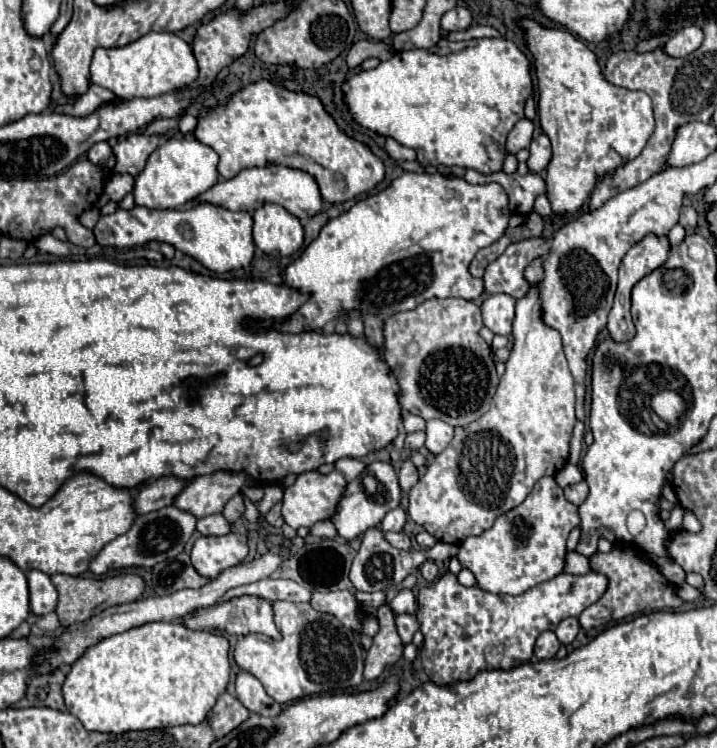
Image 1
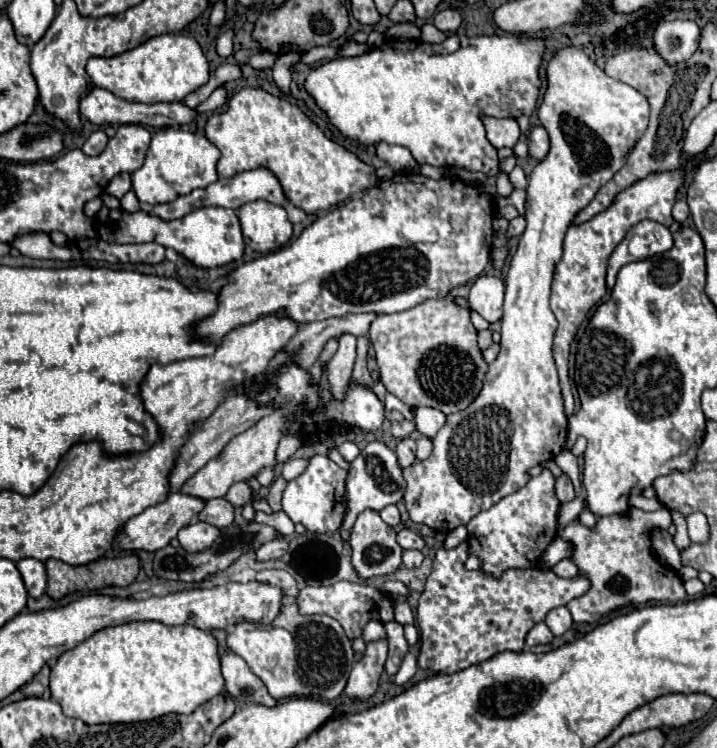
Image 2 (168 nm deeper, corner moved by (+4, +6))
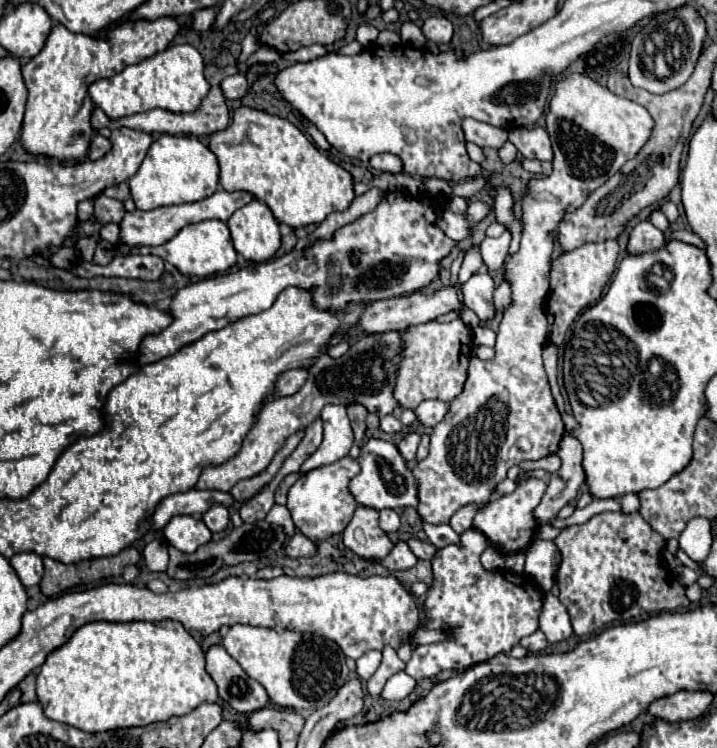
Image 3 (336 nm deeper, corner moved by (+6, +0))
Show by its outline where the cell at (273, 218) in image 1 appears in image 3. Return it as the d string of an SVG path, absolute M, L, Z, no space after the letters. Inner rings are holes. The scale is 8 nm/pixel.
M253 200L239 208L229 220L235 250L251 262L265 262L275 256L281 246L281 230L269 206Z

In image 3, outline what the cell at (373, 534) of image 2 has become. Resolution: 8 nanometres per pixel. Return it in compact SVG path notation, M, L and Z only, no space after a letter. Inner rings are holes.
M359 506L343 532L343 544L365 560L383 560L393 550L393 542L379 528L379 512Z

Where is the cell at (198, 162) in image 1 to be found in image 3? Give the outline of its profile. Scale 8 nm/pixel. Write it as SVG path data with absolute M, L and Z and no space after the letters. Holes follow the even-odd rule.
M161 134L149 148L141 168L129 180L131 198L139 210L155 210L159 206L173 206L197 202L213 194L219 186L219 166L215 154L193 136Z

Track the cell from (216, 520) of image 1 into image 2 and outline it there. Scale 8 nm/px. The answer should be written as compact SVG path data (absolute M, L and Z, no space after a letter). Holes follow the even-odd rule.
M215 498L205 504L205 508L199 512L199 520L213 524L217 528L225 528L233 522L233 506L227 504L225 498Z

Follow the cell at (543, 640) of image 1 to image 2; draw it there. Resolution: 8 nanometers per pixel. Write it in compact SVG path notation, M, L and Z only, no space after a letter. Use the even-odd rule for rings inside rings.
M539 622L539 624L535 624L535 626L531 628L531 632L527 634L525 644L527 644L527 646L535 646L535 644L549 644L551 640L553 640L551 630L547 628L545 622Z

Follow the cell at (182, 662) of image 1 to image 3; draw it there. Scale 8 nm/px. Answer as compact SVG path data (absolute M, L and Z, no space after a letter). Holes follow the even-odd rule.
M91 622L81 626L67 644L63 644L61 648L53 650L53 654L49 654L49 658L45 660L45 664L41 666L39 674L37 674L37 696L39 696L39 704L43 706L45 714L51 720L63 722L63 724L71 724L83 732L107 732L107 730L117 730L117 728L131 728L131 726L147 726L151 722L163 722L169 720L173 716L185 716L191 710L195 710L199 704L203 702L217 702L219 694L217 694L217 686L211 680L211 676L205 670L205 652L201 650L201 646L197 644L197 640L181 626L181 622Z

